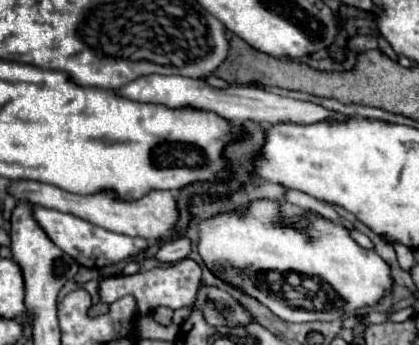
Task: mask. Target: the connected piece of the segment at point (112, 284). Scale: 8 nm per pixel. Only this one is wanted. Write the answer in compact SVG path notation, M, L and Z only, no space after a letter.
M183 259L175 265L159 265L155 269L149 271L141 271L137 275L121 275L121 277L107 277L101 283L99 289L99 297L103 303L113 303L117 299L121 299L123 295L133 295L137 299L137 307L139 307L139 317L147 315L151 307L169 307L169 309L181 309L181 307L191 307L195 297L197 297L197 289L199 289L199 279L201 279L201 265L191 261L191 259Z

